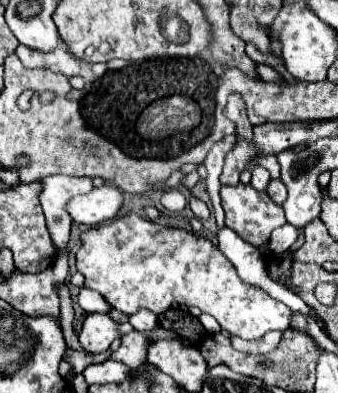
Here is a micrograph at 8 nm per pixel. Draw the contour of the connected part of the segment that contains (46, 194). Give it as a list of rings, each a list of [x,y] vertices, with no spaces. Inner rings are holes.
[[[47,175],[39,181],[43,187],[39,193],[39,203],[45,211],[51,239],[57,251],[63,251],[63,247],[69,241],[69,229],[71,229],[71,221],[67,219],[65,207],[71,197],[91,191],[93,183],[87,177],[69,177],[69,175]]]

